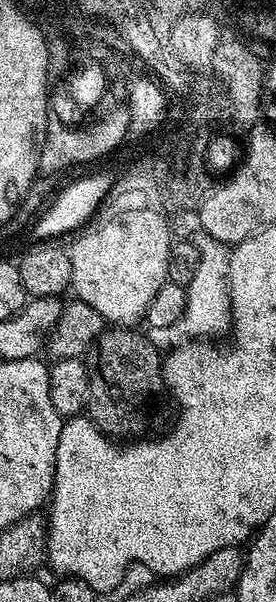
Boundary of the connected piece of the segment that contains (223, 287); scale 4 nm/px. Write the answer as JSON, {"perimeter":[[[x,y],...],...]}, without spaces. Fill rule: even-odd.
{"perimeter":[[[201,233],[198,236],[196,236],[195,242],[199,249],[199,265],[195,268],[195,277],[191,277],[191,281],[185,287],[187,309],[183,309],[183,317],[179,317],[179,321],[175,321],[173,327],[152,329],[151,331],[153,342],[165,349],[178,346],[183,341],[180,339],[212,340],[217,337],[213,335],[221,335],[224,331],[226,334],[233,321],[231,297],[229,296],[230,248],[224,243],[215,241],[215,237],[210,235]]]}

